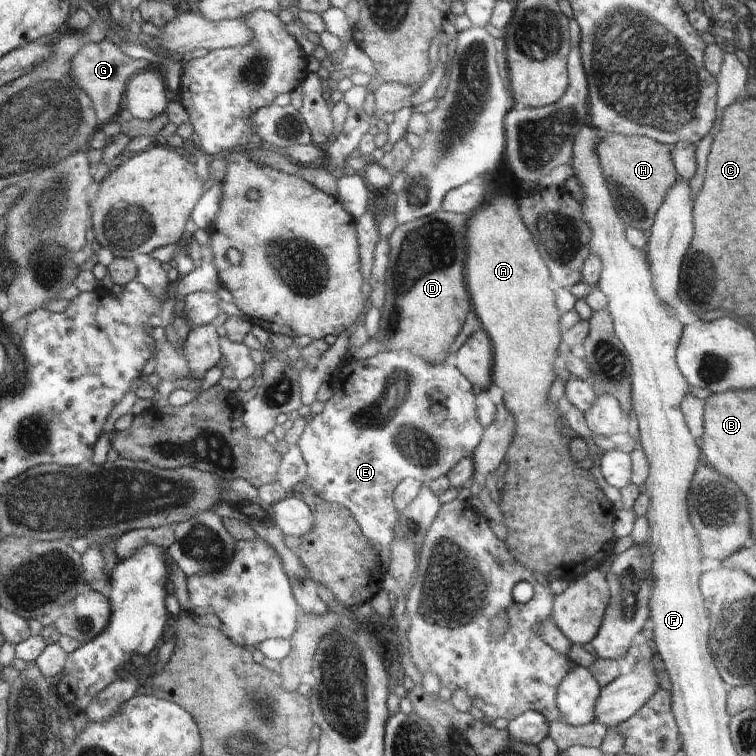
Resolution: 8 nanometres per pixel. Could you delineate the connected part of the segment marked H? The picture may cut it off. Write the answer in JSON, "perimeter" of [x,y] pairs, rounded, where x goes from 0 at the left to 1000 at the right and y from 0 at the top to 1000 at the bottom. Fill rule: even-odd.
{"perimeter":[[[815,176],[804,177],[791,190],[796,225],[802,225],[802,235],[807,235],[807,251],[812,251],[812,267],[817,267],[817,278],[823,278],[823,291],[828,300],[848,306],[862,303],[870,272],[878,267],[878,259],[892,246],[892,241],[897,241],[889,201],[892,193],[878,193],[860,183],[820,180]]]}

